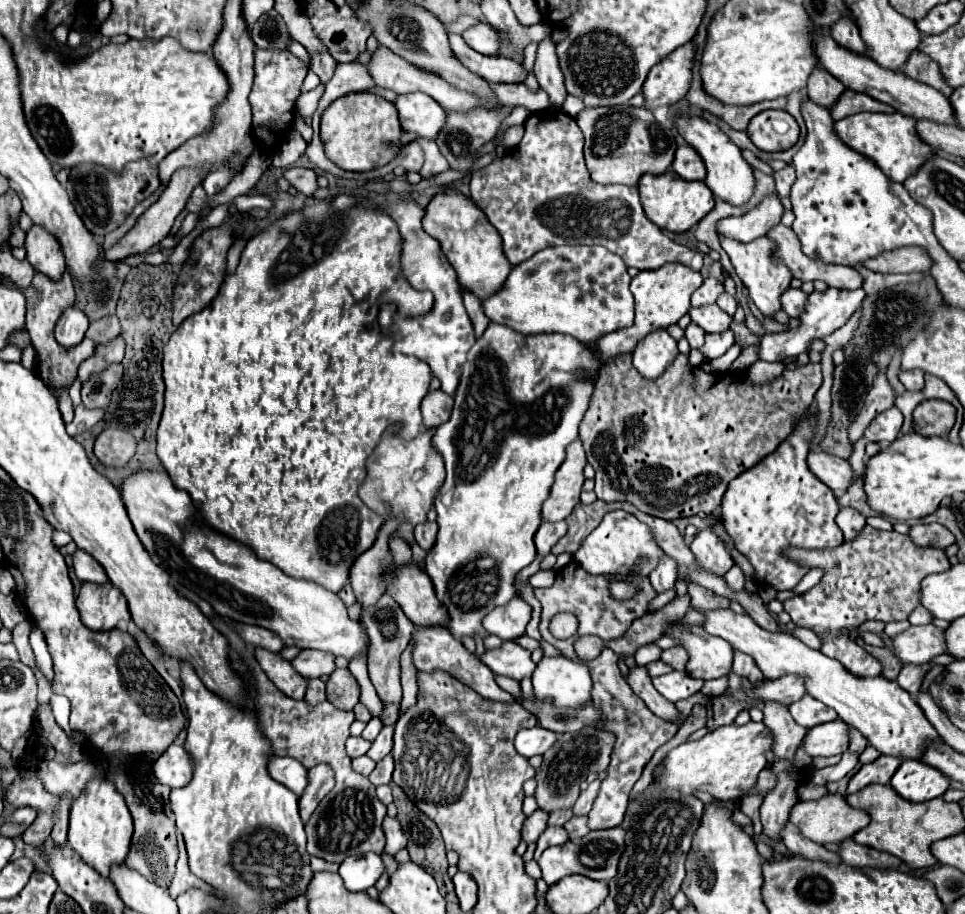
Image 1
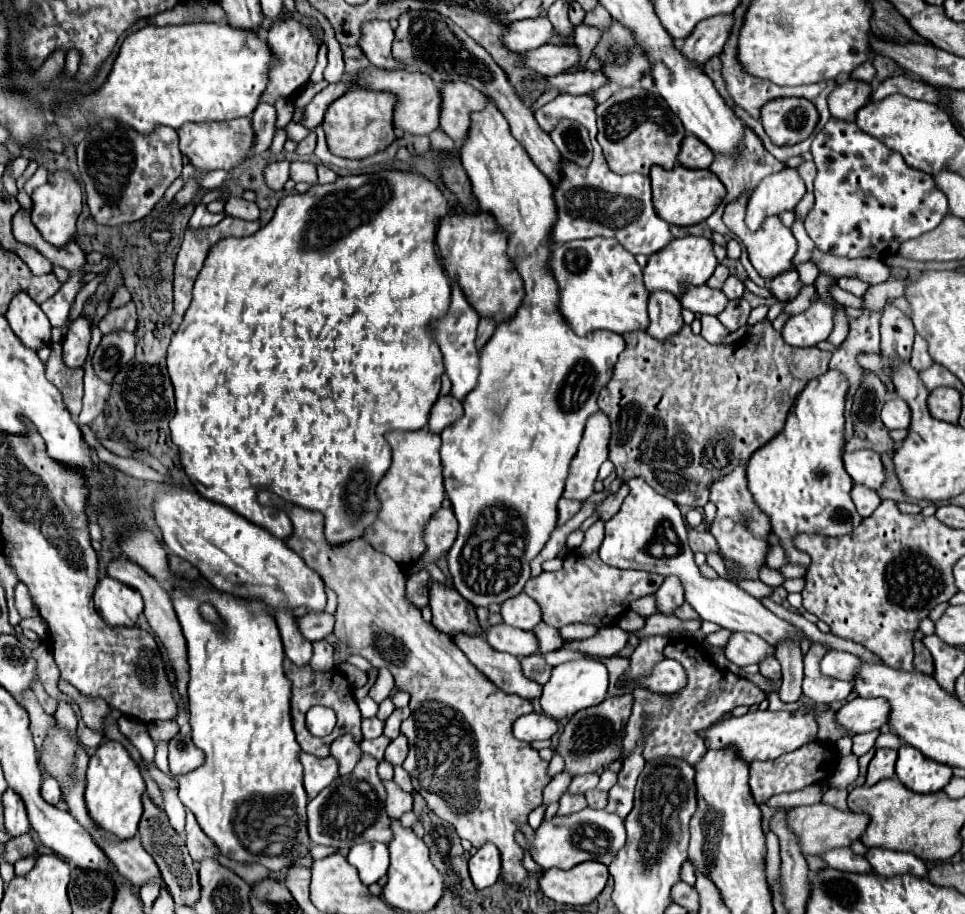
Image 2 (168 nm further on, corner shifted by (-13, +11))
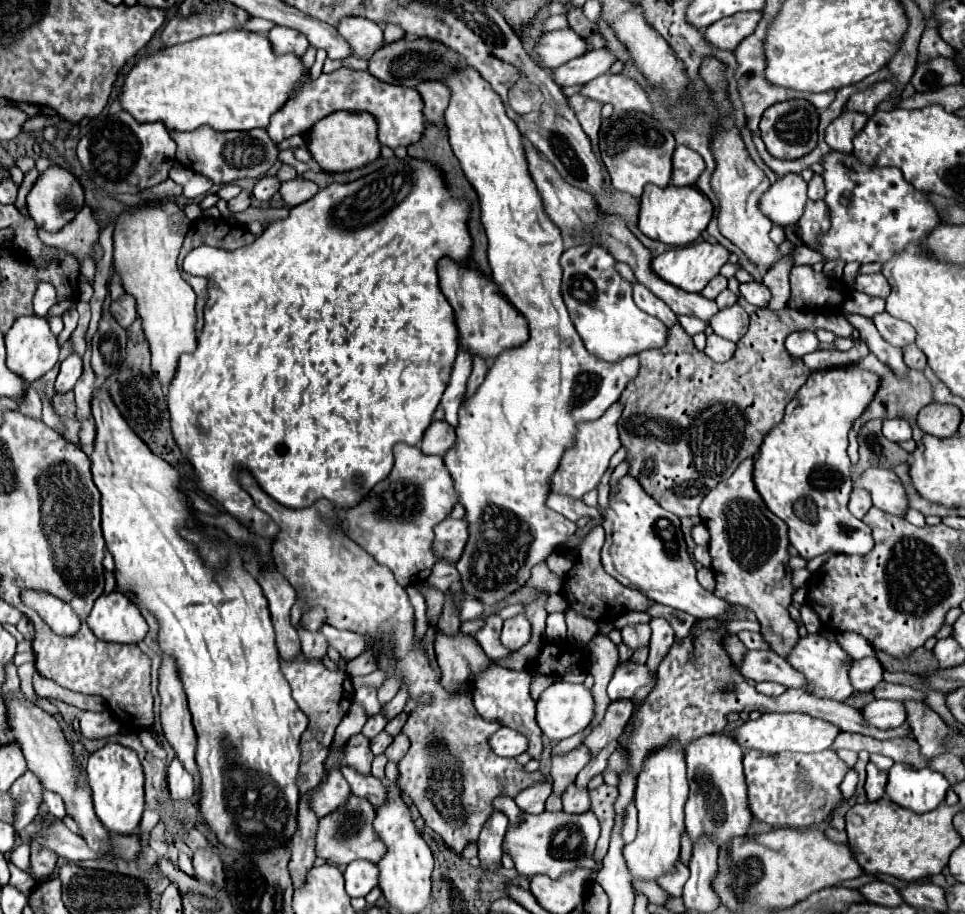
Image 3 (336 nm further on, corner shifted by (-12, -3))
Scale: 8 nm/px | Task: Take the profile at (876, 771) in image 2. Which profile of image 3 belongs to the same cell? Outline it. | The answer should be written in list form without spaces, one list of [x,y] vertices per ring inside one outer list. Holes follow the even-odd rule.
[[[868,763],[866,767],[868,771],[868,779],[866,779],[866,795],[868,801],[878,801],[884,797],[884,787],[888,783],[888,775],[884,771],[878,771],[878,767],[874,763]]]

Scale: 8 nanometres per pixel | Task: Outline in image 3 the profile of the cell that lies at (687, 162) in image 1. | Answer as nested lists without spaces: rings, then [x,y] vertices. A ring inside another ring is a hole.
[[[678,145],[674,149],[674,157],[672,157],[672,185],[676,187],[690,187],[696,183],[700,171],[704,169],[704,161],[702,157],[684,147],[684,145]]]

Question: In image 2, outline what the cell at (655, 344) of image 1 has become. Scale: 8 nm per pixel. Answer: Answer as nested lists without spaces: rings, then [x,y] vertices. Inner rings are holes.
[[[653,293],[649,297],[649,321],[647,333],[657,341],[667,341],[685,325],[681,305],[671,293]]]

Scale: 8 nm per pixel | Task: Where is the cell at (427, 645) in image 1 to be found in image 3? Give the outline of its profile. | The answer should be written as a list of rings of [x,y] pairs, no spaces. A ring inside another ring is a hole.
[[[490,663],[490,667],[486,669],[486,673],[478,675],[472,683],[470,683],[470,693],[474,699],[474,707],[476,711],[482,715],[482,719],[492,719],[502,723],[504,727],[510,727],[518,733],[522,733],[524,737],[528,737],[528,755],[536,761],[540,761],[542,755],[542,731],[534,719],[536,715],[536,703],[530,697],[530,675],[526,671],[512,671],[512,669],[504,669],[498,667],[494,663]]]

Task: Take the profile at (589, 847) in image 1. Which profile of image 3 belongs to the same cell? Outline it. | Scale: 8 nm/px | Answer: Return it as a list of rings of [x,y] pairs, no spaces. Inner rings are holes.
[[[544,811],[540,815],[522,813],[522,821],[508,827],[504,837],[504,853],[508,853],[516,865],[516,871],[526,877],[548,875],[558,879],[564,871],[572,871],[576,867],[594,869],[596,863],[592,859],[596,841],[600,837],[600,823],[592,811],[586,813],[550,813]]]

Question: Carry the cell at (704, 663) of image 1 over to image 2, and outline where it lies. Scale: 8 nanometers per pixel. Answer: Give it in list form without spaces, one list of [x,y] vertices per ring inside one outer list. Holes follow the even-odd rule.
[[[733,633],[723,649],[727,661],[743,667],[749,663],[759,663],[763,657],[773,655],[775,649],[765,641],[759,641],[753,633]]]

